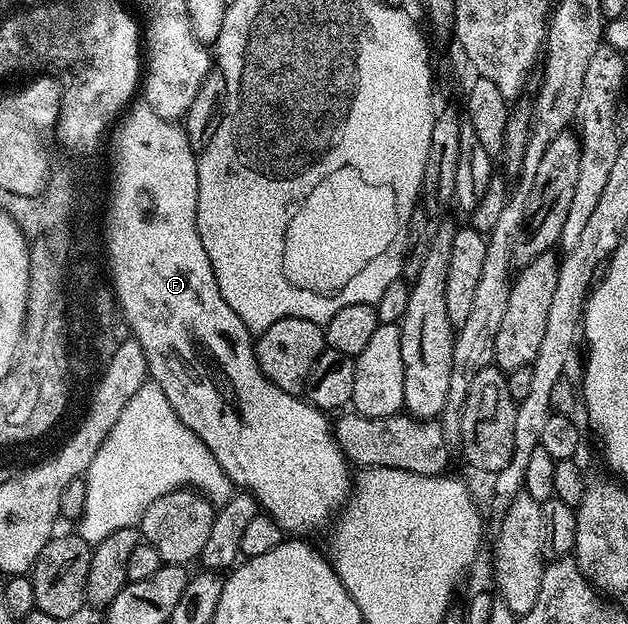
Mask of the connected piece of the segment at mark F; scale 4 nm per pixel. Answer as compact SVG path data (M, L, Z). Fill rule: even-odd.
M139 102L136 108L135 106L136 104L122 117L121 123L123 122L123 125L120 126L119 133L115 136L115 158L113 158L113 164L117 168L117 186L115 188L117 207L111 212L109 252L106 254L105 260L111 263L111 280L115 283L113 293L118 311L121 313L122 319L127 321L130 335L146 352L150 379L157 386L161 386L161 390L165 394L165 398L169 398L177 418L181 418L181 422L185 422L185 426L189 426L189 430L193 430L193 434L197 434L197 438L201 438L201 442L205 442L205 446L211 451L213 458L217 458L221 470L225 470L232 485L236 489L250 492L255 497L256 505L266 515L274 518L283 527L284 533L294 534L299 538L310 537L310 532L319 532L327 523L330 525L336 513L346 505L353 491L352 465L349 463L346 453L335 440L335 429L328 413L314 408L302 395L294 396L281 390L281 386L277 386L265 376L257 362L253 333L245 326L245 322L241 322L241 318L237 318L237 313L230 308L229 302L225 302L225 298L221 298L221 286L217 286L217 274L213 274L209 254L205 254L205 246L201 246L201 234L195 228L199 161L197 153L191 149L186 131L178 123L161 118L161 114L154 112L146 102ZM319 471L327 472L327 492L319 493L319 484L315 481L315 472Z

